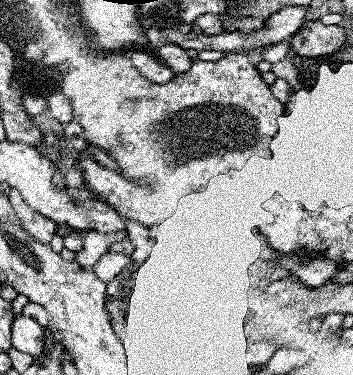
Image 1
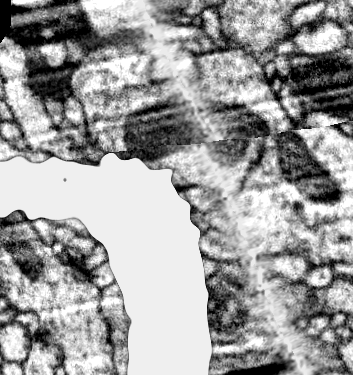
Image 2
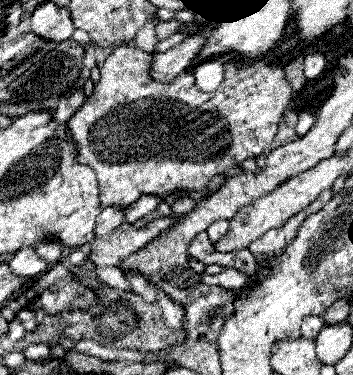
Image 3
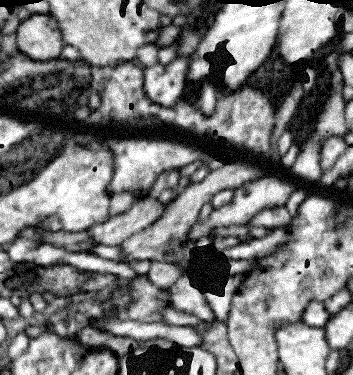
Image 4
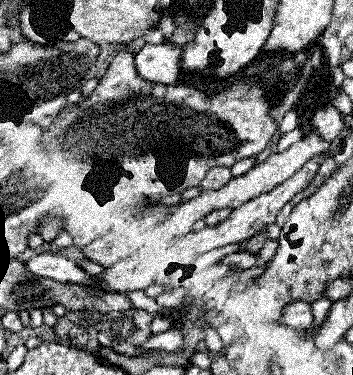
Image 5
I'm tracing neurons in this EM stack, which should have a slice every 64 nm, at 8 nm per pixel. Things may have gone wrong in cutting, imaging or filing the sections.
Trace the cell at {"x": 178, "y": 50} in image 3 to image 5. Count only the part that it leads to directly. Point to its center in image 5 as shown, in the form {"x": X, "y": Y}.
{"x": 160, "y": 63}

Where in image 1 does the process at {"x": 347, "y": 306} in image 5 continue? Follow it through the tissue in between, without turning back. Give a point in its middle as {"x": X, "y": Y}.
{"x": 26, "y": 334}

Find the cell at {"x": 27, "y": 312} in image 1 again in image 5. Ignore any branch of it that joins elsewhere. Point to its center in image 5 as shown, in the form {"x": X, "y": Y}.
{"x": 299, "y": 315}

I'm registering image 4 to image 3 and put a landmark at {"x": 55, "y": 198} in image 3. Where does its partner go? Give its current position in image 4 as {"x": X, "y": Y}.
{"x": 57, "y": 183}

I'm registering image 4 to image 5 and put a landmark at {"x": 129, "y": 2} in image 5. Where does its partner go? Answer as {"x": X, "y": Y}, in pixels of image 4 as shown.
{"x": 126, "y": 22}

